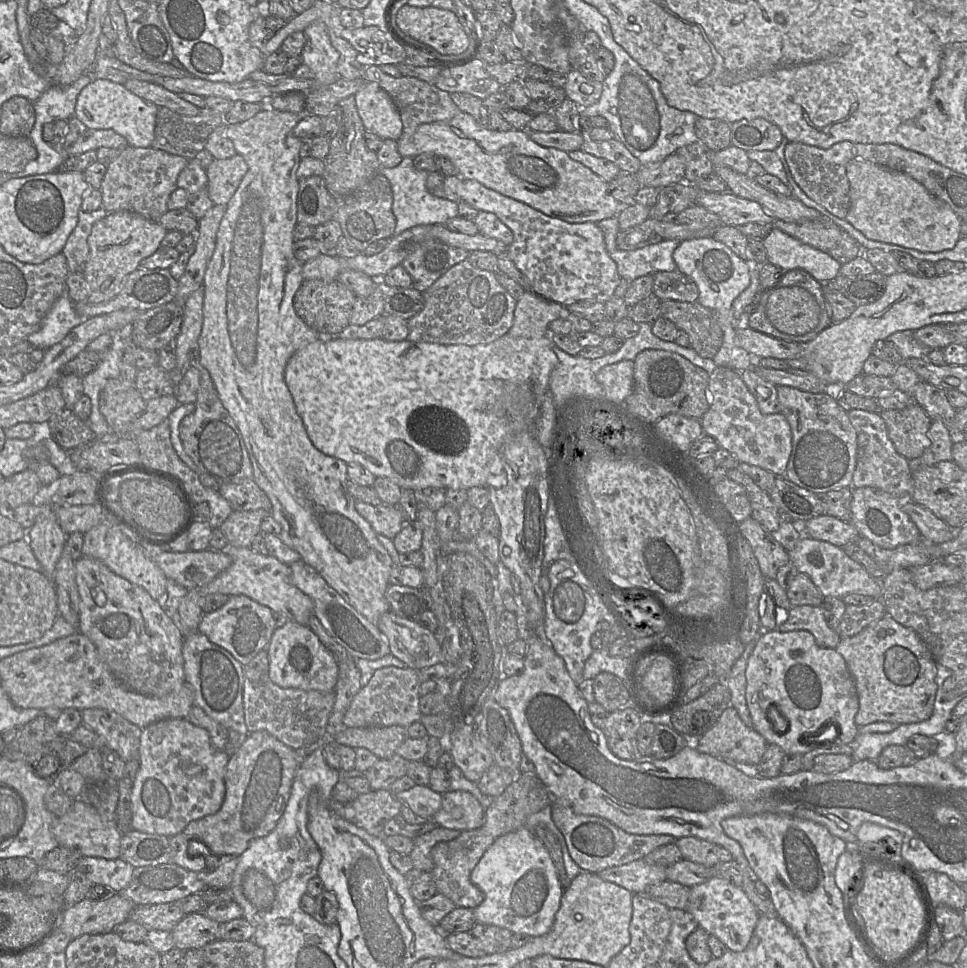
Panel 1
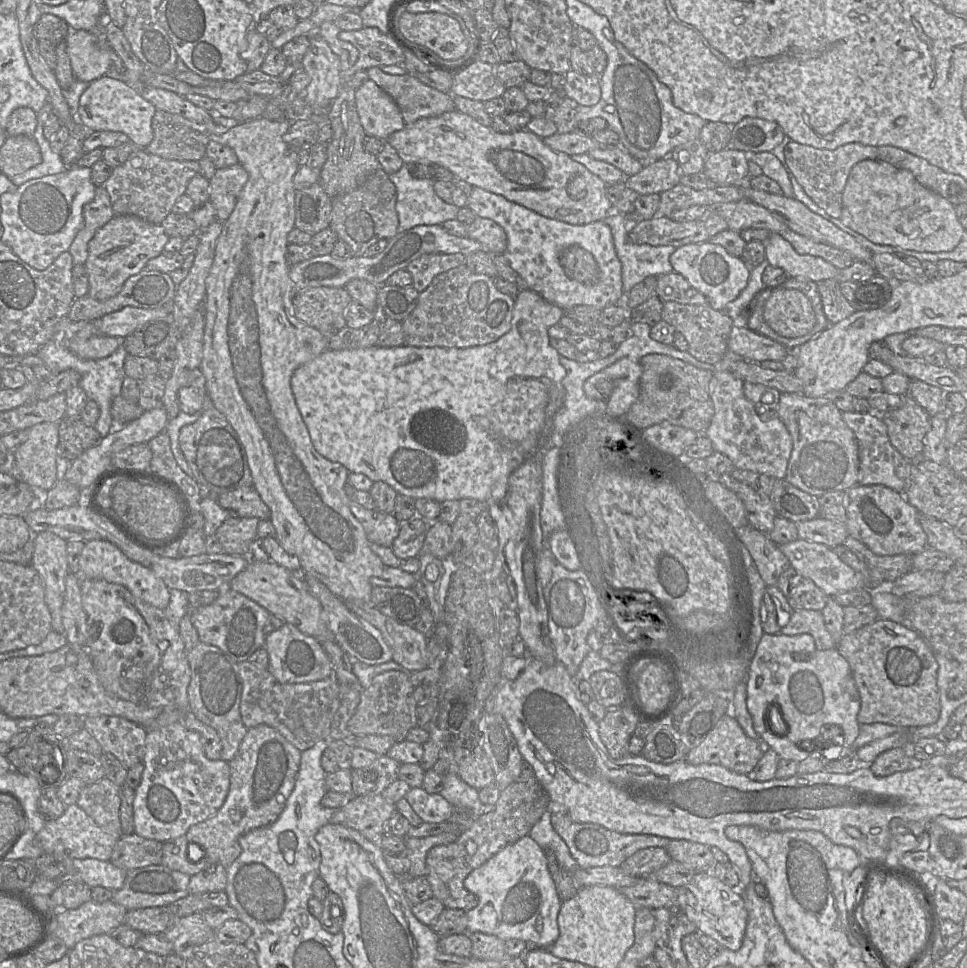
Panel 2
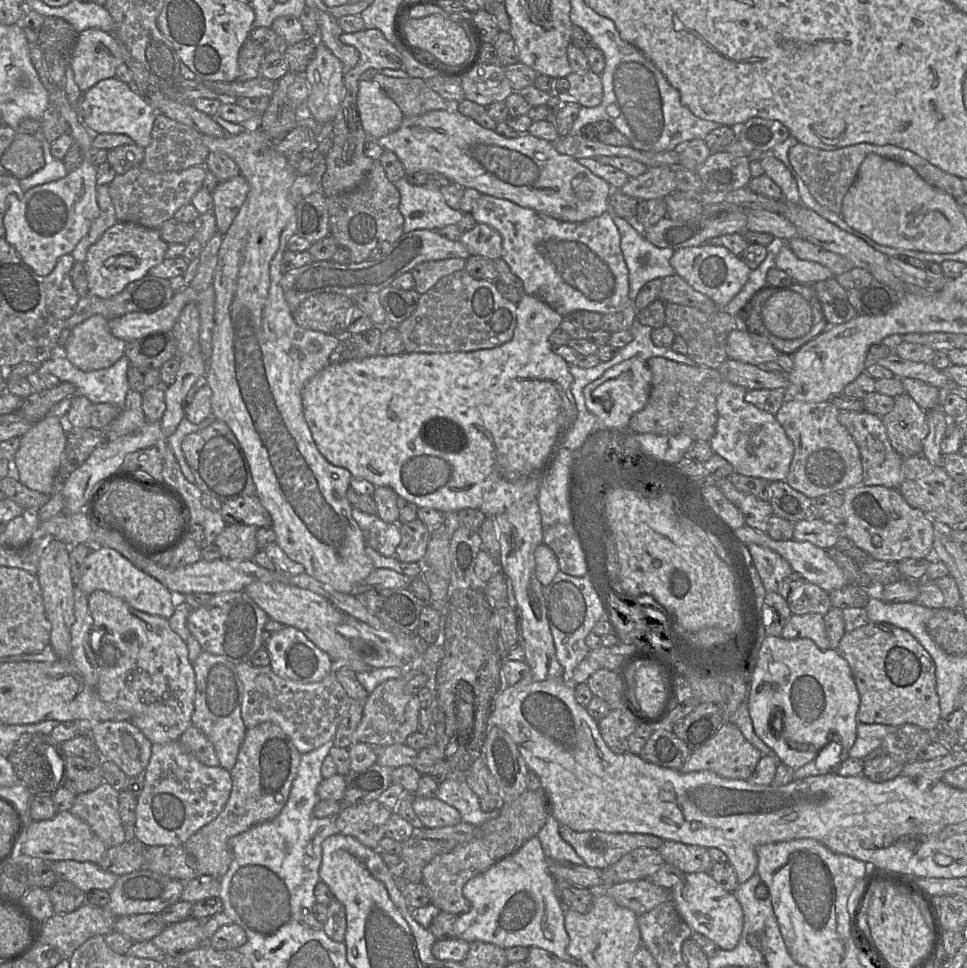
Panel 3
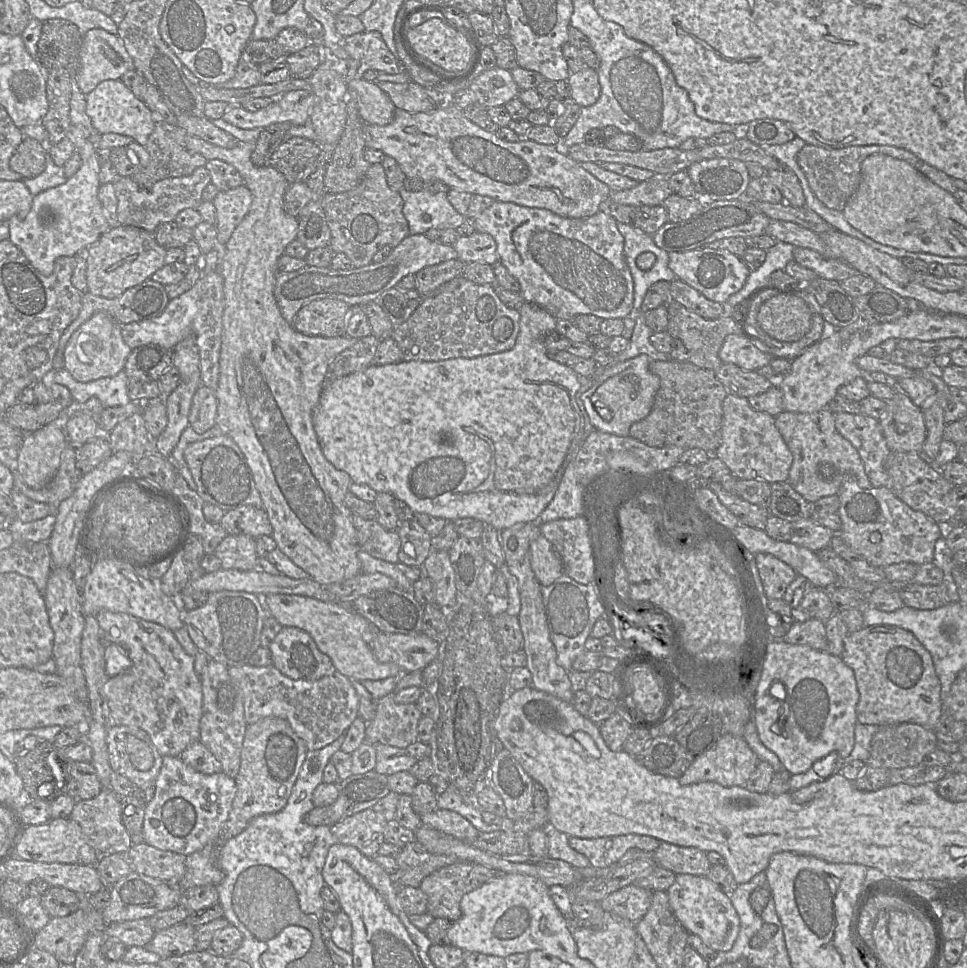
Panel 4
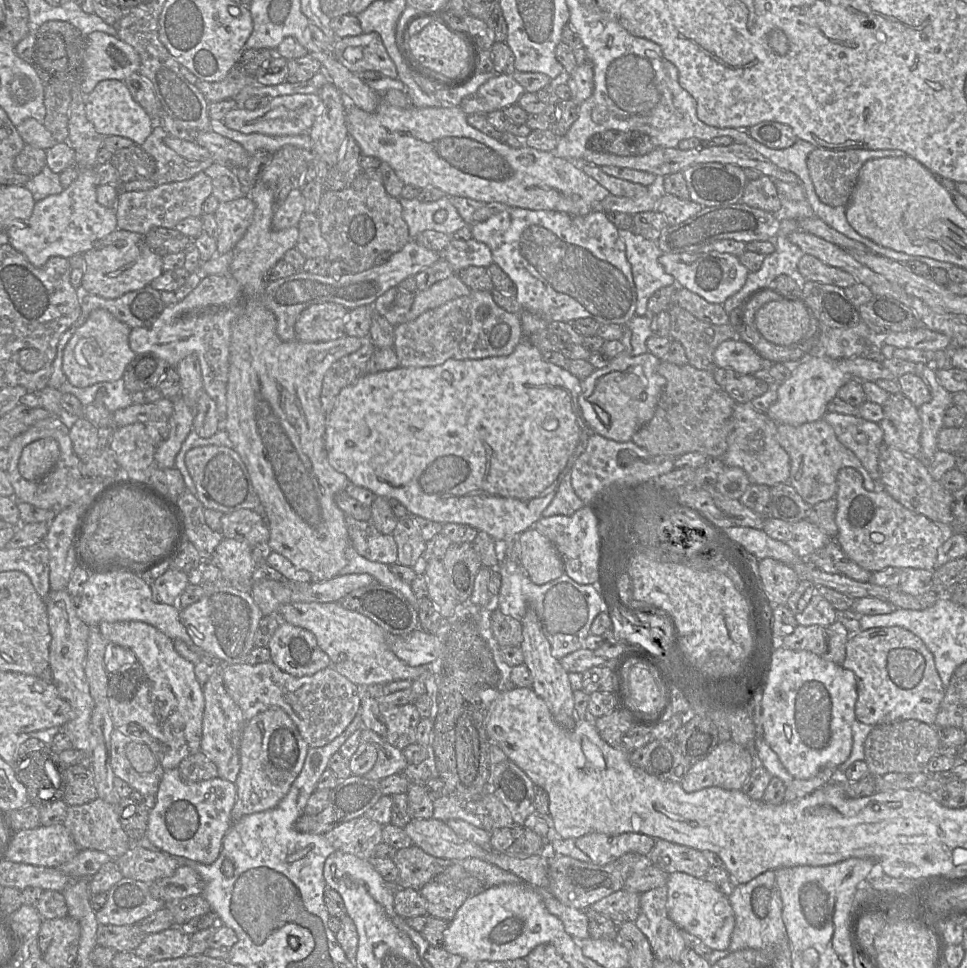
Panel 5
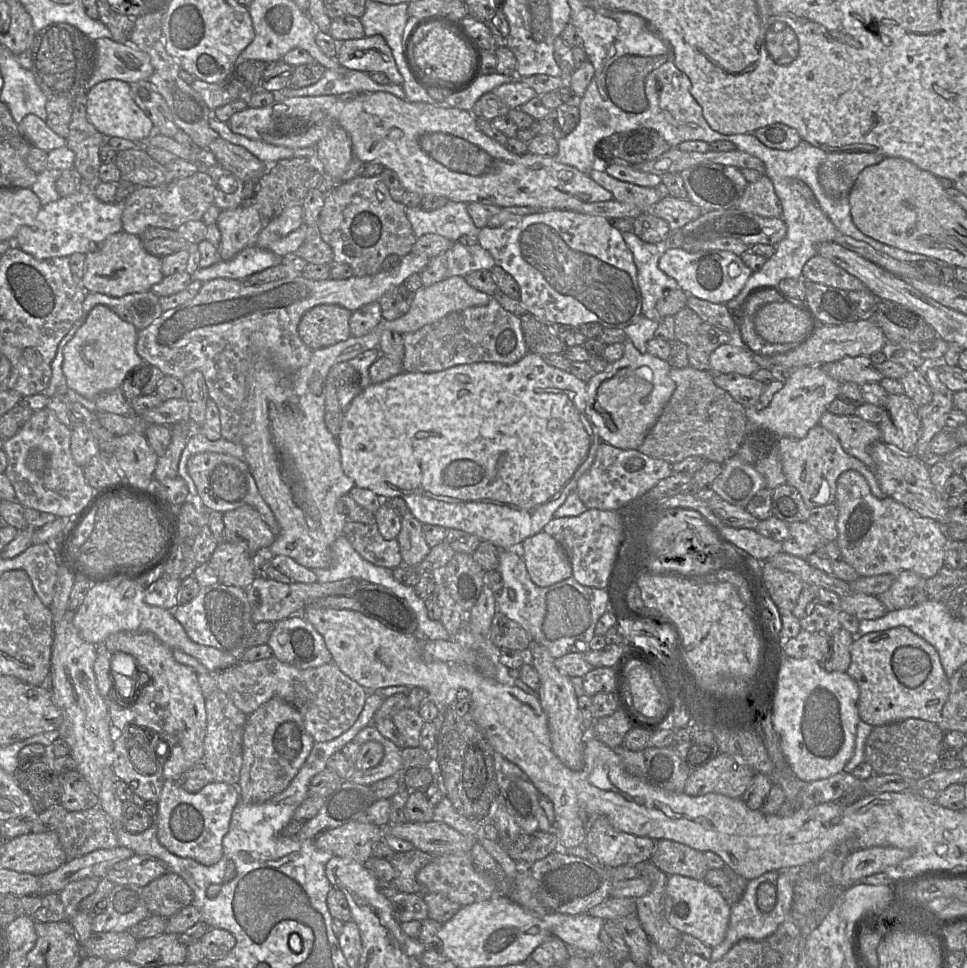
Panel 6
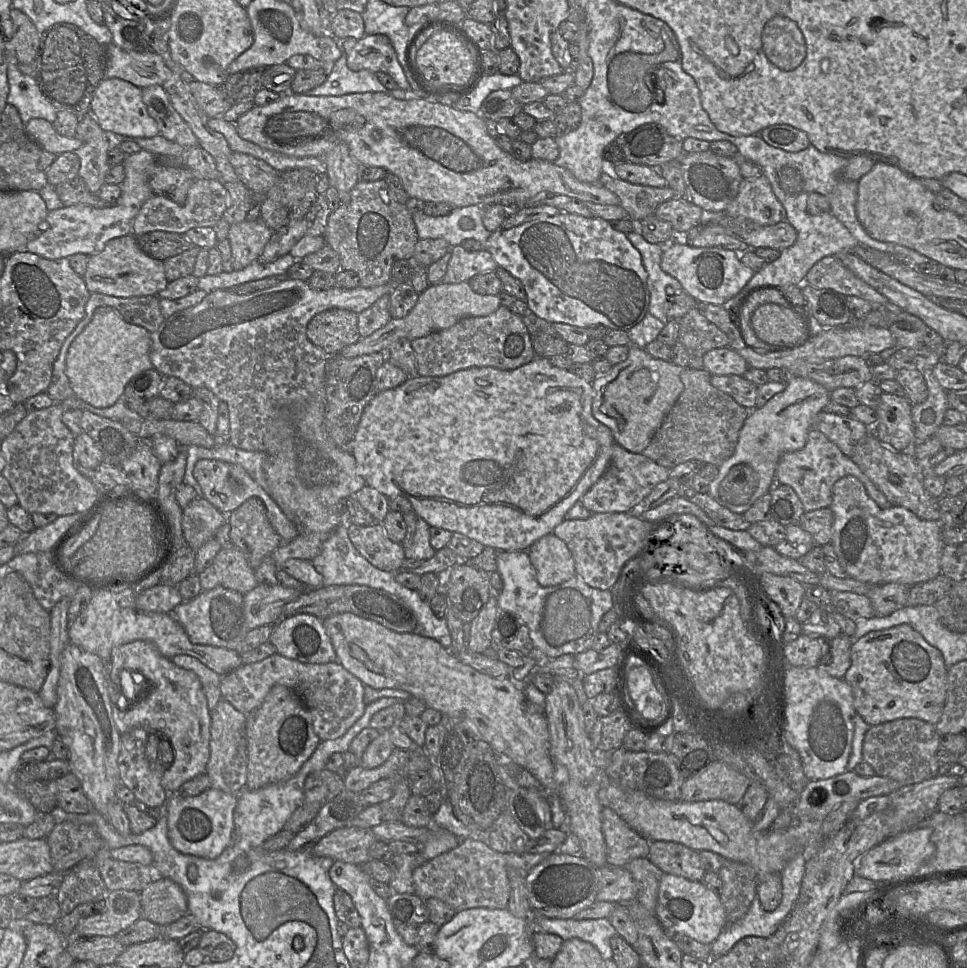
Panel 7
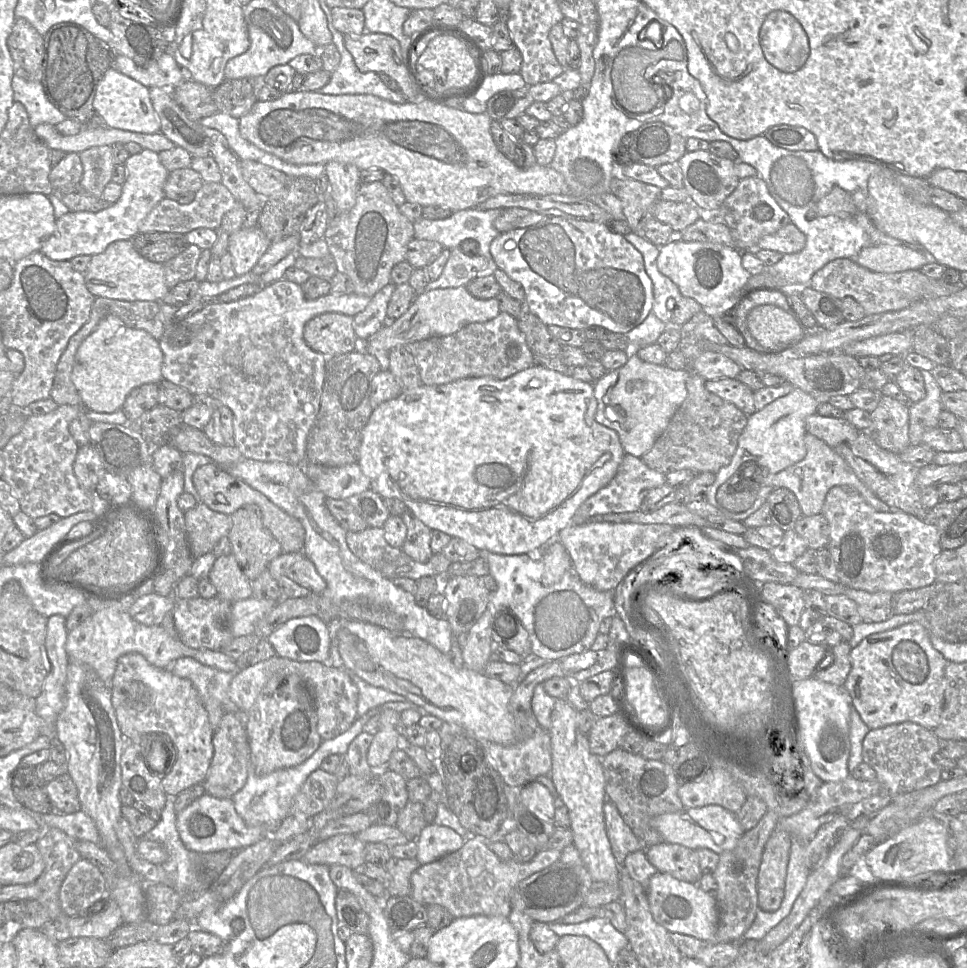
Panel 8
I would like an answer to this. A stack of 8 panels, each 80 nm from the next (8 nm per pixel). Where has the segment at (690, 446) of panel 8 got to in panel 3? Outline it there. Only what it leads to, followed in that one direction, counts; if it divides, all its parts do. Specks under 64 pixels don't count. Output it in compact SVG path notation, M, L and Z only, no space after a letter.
M651 357L646 365L652 373L649 398L645 407L631 417L625 430L659 435L685 434L694 441L709 442L715 434L718 418L716 399L722 383L718 369L690 366L663 357Z

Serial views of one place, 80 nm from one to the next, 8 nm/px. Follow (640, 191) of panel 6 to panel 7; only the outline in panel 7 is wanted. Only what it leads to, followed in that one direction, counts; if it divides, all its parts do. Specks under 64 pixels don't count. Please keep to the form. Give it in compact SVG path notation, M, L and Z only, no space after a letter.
M612 168L603 172L598 183L618 197L620 206L635 223L654 215L655 209L661 203L677 197L669 186L658 188L621 180L615 176Z

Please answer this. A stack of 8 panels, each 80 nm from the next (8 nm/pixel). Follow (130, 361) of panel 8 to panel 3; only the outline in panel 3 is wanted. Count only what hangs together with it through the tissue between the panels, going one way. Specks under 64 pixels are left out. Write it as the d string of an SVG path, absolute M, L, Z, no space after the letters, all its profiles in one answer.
M93 315L75 326L62 332L61 353L81 371L95 371L109 368L124 356L126 343L116 338L110 331L109 320Z

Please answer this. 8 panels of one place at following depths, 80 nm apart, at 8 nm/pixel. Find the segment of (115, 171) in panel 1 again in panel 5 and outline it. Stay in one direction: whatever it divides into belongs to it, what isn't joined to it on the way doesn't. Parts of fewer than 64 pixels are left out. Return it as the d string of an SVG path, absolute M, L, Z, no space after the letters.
M204 171L188 180L162 184L149 190L121 192L115 209L117 229L145 235L153 228L175 228L185 218L201 217L203 203L211 194L211 178Z

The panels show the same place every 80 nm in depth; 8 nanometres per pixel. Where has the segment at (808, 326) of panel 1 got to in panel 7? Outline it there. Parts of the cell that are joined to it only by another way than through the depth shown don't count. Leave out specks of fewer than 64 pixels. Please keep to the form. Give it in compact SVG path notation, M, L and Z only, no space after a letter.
M777 304L760 306L752 317L757 336L773 346L794 343L804 335L804 326L793 310Z

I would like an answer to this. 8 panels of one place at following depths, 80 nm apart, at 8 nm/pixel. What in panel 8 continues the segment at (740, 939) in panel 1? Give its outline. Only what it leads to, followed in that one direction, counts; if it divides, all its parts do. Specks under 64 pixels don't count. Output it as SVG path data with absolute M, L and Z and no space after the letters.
M658 871L650 878L647 898L654 920L668 932L685 934L704 942L713 940L718 928L715 896L703 891L698 884L681 881Z

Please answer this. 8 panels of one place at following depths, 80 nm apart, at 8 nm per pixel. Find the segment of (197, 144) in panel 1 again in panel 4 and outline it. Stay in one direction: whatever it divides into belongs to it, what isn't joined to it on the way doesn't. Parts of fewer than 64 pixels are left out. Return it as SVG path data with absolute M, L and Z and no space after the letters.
M156 119L153 132L145 145L145 149L150 156L150 162L147 167L131 177L133 181L138 186L149 189L160 180L188 176L195 169L205 166L207 160L202 155L190 153L185 148L187 135L187 132L178 125L172 125L162 119Z

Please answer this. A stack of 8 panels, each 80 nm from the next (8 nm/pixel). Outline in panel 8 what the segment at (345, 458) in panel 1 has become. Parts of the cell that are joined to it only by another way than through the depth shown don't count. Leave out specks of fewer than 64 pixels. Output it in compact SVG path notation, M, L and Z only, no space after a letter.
M531 366L509 378L465 378L442 385L421 385L404 390L397 398L375 407L363 429L358 464L370 479L371 488L382 498L396 497L431 530L440 530L451 537L458 537L479 550L503 555L534 555L553 541L559 532L571 523L580 505L591 495L606 486L614 477L625 454L616 431L596 421L597 400L594 384L573 379L557 371Z

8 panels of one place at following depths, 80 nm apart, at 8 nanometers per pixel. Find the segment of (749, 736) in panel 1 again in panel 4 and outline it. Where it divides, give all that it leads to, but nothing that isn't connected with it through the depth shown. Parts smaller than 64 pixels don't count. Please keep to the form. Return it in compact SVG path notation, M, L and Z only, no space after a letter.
M723 734L718 741L705 753L694 758L685 773L678 779L682 785L699 782L716 782L722 786L742 786L755 771L759 758L741 736Z

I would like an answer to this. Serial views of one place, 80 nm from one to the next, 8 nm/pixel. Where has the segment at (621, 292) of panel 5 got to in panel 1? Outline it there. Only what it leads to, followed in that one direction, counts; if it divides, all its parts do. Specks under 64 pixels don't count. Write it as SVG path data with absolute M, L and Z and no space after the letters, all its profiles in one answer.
M461 178L457 194L460 200L478 211L494 213L512 231L513 242L507 248L508 255L526 276L535 294L563 306L577 301L605 303L614 295L620 276L606 250L603 231L596 223L568 223L550 217L476 180Z

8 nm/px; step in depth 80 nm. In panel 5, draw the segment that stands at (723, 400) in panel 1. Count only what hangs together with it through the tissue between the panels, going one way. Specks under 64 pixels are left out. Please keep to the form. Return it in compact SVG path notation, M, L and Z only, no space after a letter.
M751 403L735 404L733 430L728 436L728 448L721 460L726 467L743 469L751 484L772 487L789 480L790 457L777 440L777 424L766 413L755 410Z

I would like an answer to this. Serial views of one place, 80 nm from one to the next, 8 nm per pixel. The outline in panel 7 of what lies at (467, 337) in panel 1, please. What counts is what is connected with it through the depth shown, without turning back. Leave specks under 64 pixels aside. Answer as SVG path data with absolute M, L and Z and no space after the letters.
M502 305L487 316L465 317L447 329L435 331L424 337L414 339L411 341L411 347L415 354L415 375L417 376L440 377L463 369L484 367L514 370L531 362L536 357L522 317Z

